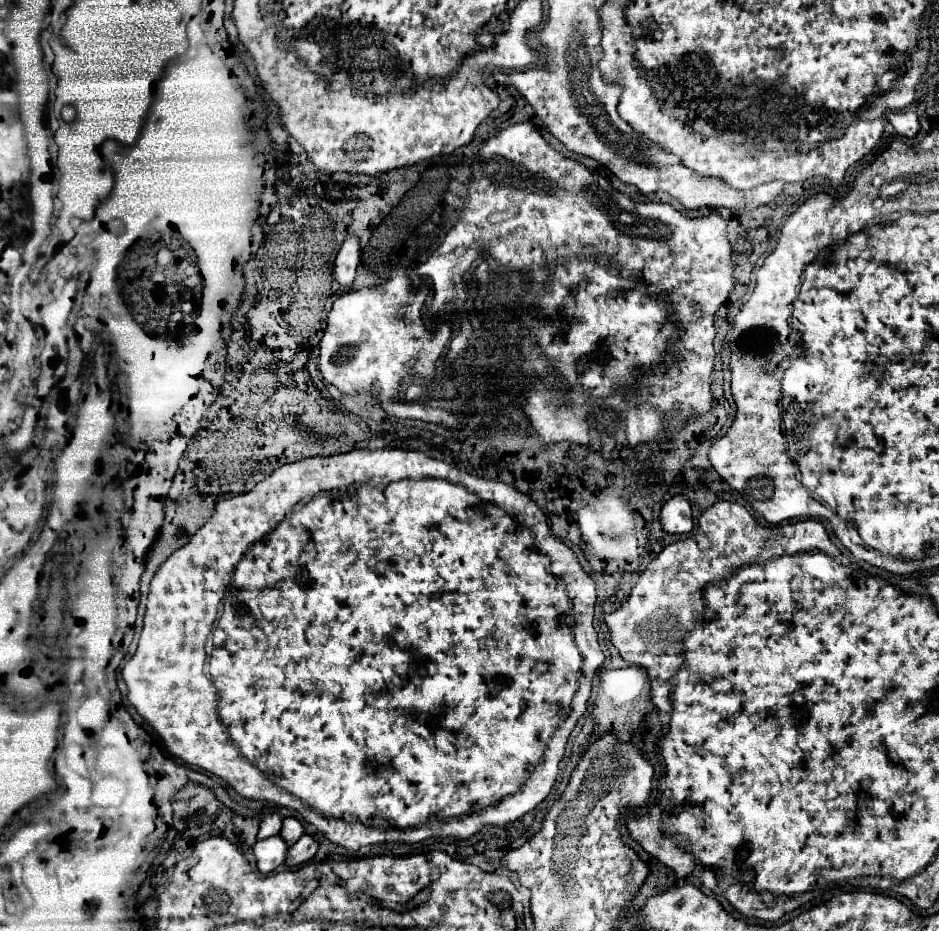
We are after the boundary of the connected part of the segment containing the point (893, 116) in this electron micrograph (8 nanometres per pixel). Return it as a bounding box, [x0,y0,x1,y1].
[887,111,919,137]

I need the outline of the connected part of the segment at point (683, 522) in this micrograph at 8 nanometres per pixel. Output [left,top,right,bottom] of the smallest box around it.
[661,495,693,533]

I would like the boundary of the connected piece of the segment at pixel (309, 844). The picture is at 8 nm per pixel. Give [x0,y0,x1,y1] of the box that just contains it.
[285,835,319,867]

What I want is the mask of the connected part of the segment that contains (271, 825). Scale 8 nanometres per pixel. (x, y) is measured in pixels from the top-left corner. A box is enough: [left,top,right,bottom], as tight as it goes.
[257,813,283,839]

